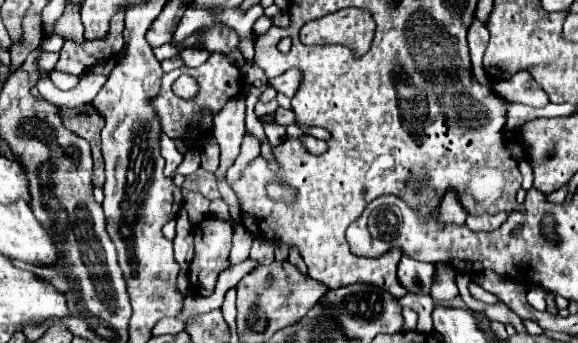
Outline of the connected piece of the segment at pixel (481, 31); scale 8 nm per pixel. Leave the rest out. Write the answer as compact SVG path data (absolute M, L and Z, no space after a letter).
M474 18L474 22L468 28L468 46L472 56L472 74L482 86L490 86L490 80L486 78L486 72L482 70L482 56L488 46L488 38L490 38L488 28L478 18Z

